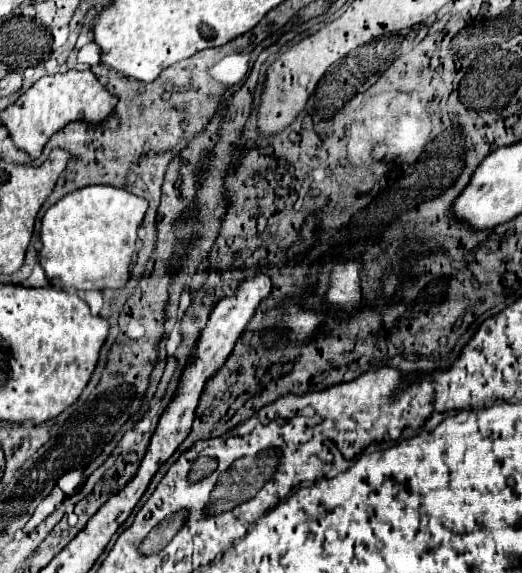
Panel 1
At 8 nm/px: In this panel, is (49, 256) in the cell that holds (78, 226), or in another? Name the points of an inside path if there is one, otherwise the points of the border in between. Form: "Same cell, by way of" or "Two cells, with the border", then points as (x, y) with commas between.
Same cell, by way of (60, 239)

